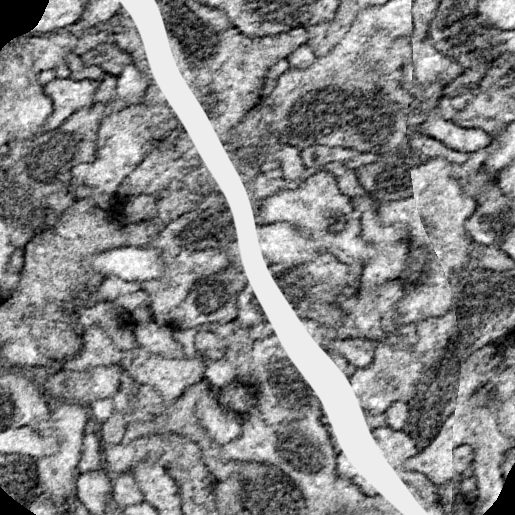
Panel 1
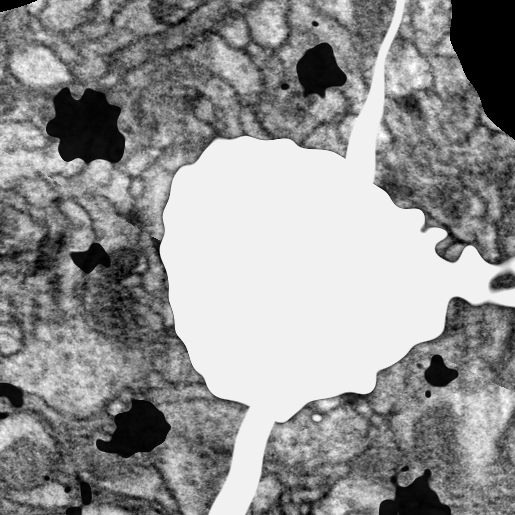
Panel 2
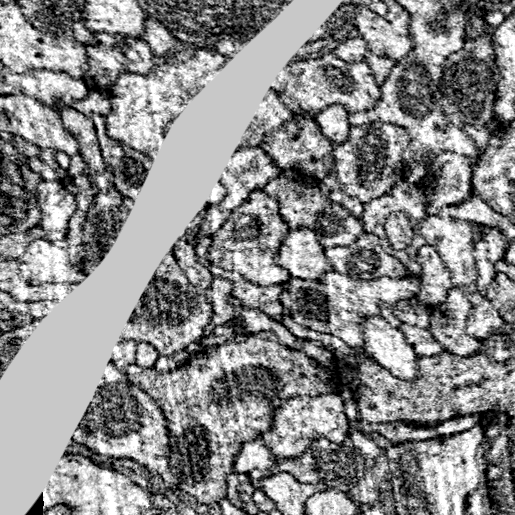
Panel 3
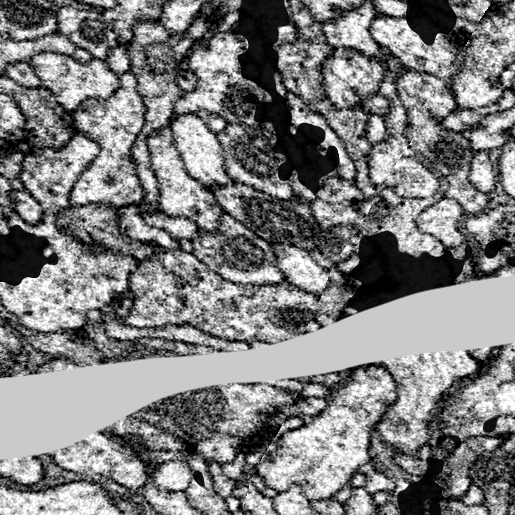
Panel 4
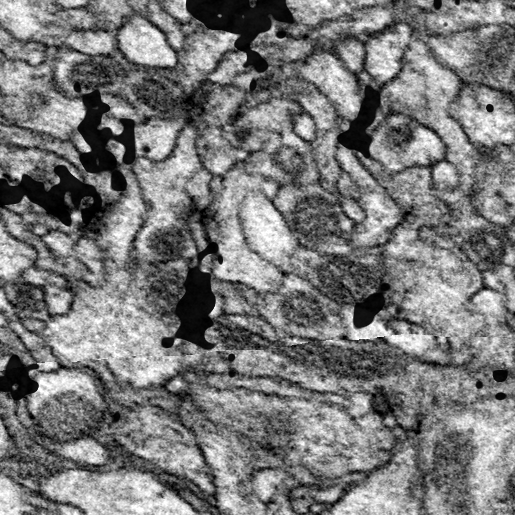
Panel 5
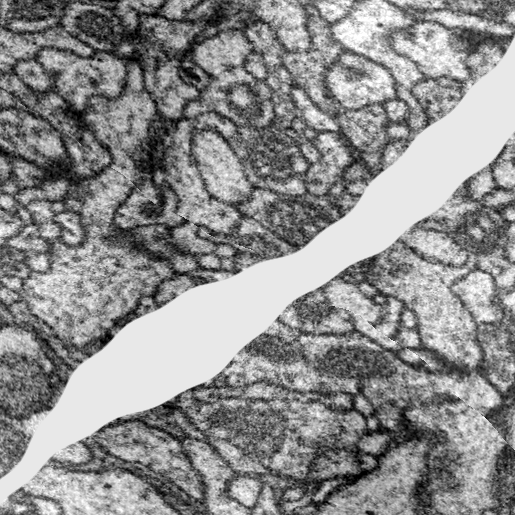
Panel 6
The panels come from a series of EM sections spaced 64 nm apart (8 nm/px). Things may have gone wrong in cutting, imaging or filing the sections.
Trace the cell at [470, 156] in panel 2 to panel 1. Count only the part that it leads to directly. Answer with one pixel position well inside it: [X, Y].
[125, 491]

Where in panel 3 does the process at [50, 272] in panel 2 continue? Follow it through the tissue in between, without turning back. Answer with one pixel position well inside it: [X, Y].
[163, 307]

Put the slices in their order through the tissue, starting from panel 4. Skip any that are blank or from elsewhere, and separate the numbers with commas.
4, 6, 5, 2, 1, 3

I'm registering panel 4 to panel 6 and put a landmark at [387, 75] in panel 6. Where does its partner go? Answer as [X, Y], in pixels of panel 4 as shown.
[375, 70]

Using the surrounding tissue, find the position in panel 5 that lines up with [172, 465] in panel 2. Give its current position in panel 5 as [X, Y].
[217, 451]

